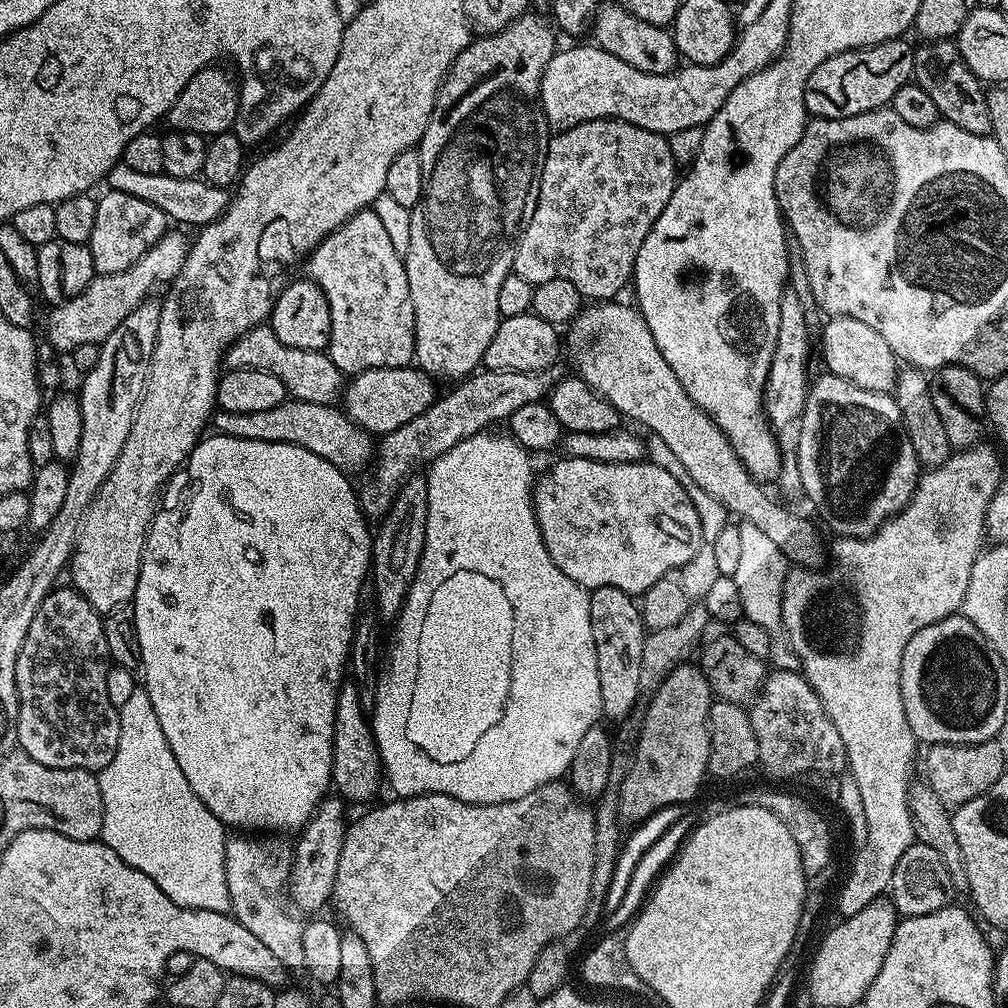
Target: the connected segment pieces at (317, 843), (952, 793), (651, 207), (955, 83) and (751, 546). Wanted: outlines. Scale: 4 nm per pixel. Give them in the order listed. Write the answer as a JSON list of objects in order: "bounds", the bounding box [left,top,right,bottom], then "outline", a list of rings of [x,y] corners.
[{"bounds":[286,795,346,913],"outline":[[[329,795],[321,800],[316,813],[310,817],[303,828],[299,829],[300,841],[295,841],[294,844],[292,879],[288,881],[286,892],[291,903],[301,913],[323,913],[320,911],[323,910],[324,903],[327,905],[331,901],[334,878],[338,878],[338,862],[342,858],[342,842],[346,831],[344,807],[346,807],[345,801],[339,795]]]},{"bounds":[924,739,1006,810],"outline":[[[999,739],[987,740],[981,744],[934,744],[927,749],[924,756],[924,772],[926,783],[932,787],[934,794],[949,809],[955,810],[986,794],[994,782],[1006,770],[1004,764],[1004,748]]]},{"bounds":[512,120,678,302],"outline":[[[591,120],[585,124],[574,126],[565,132],[555,133],[548,142],[548,153],[544,159],[544,169],[540,175],[536,209],[530,218],[530,222],[521,232],[520,239],[516,242],[516,256],[512,260],[512,272],[517,276],[526,278],[526,282],[530,282],[533,286],[542,282],[550,282],[550,278],[566,278],[566,282],[574,282],[574,286],[578,286],[581,297],[592,302],[608,302],[619,297],[616,295],[627,284],[629,287],[632,280],[632,271],[636,265],[638,250],[642,246],[646,234],[650,234],[658,214],[662,214],[662,210],[666,210],[666,202],[670,202],[670,194],[674,194],[677,183],[678,165],[667,135],[642,130],[637,124],[627,124],[624,120]]]},{"bounds":[912,39,991,135],"outline":[[[955,39],[929,40],[919,46],[921,48],[917,47],[912,54],[914,82],[922,90],[926,90],[926,94],[930,94],[937,113],[947,123],[962,130],[970,130],[970,134],[989,135],[991,122],[985,85],[974,74],[974,70],[966,66],[966,58],[962,58]]]},{"bounds":[731,522,798,670],"outline":[[[744,522],[739,525],[739,529],[742,555],[738,561],[738,570],[734,570],[731,577],[738,586],[739,597],[742,598],[744,616],[750,622],[758,622],[758,626],[762,626],[762,630],[766,630],[773,641],[767,654],[770,664],[772,660],[771,667],[776,670],[795,669],[798,661],[792,653],[792,647],[784,641],[782,622],[782,594],[784,580],[790,571],[790,562],[784,557],[782,550],[778,550],[778,546],[774,546],[774,542],[770,542],[770,538],[766,538],[766,534],[758,530],[758,526]]]}]

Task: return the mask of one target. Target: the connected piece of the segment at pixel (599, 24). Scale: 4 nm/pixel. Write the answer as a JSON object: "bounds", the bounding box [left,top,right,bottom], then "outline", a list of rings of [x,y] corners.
{"bounds":[590,2,682,74],"outline":[[[618,2],[601,3],[597,7],[595,17],[590,24],[590,36],[597,48],[614,54],[614,58],[622,58],[622,62],[634,66],[634,70],[650,74],[666,74],[676,71],[682,60],[668,28],[650,26],[642,22],[642,18],[634,18],[634,14],[630,14]]]}

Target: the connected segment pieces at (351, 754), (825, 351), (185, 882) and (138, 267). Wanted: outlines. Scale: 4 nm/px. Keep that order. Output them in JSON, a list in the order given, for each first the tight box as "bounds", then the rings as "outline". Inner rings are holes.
[{"bounds":[332,682,382,801],"outline":[[[344,682],[340,685],[340,693],[336,695],[336,717],[334,718],[334,746],[332,747],[332,783],[335,791],[345,801],[377,799],[376,791],[382,788],[382,765],[380,752],[376,748],[376,739],[372,736],[372,726],[366,709],[362,706],[355,683]]]},{"bounds":[820,316,898,393],"outline":[[[834,316],[823,325],[820,334],[820,352],[824,355],[825,366],[828,367],[825,369],[831,375],[840,376],[854,386],[862,386],[875,392],[891,393],[895,389],[898,361],[886,338],[882,338],[878,330],[866,326],[866,322],[858,322],[858,318]]]},{"bounds":[98,686,232,912],"outline":[[[137,686],[133,696],[119,709],[118,750],[98,773],[104,811],[99,839],[110,846],[110,850],[114,850],[122,862],[134,870],[142,870],[142,874],[146,874],[146,878],[155,882],[162,894],[166,894],[178,906],[228,912],[232,903],[224,861],[226,825],[210,814],[202,798],[198,798],[190,782],[186,782],[186,774],[182,774],[182,766],[178,766],[178,758],[174,758],[170,742],[166,742],[166,734],[162,734],[158,714],[154,714],[154,702],[150,702],[150,694],[146,689]]]},{"bounds":[48,230,189,354],"outline":[[[169,230],[156,245],[146,250],[146,254],[142,254],[142,258],[138,258],[138,262],[134,262],[134,266],[118,274],[96,275],[90,286],[82,290],[82,294],[51,309],[52,313],[48,316],[49,342],[64,354],[71,354],[78,346],[103,344],[106,337],[118,330],[118,322],[122,322],[122,318],[126,318],[130,310],[134,310],[153,295],[152,287],[155,284],[171,285],[186,262],[189,247],[189,237]]]}]

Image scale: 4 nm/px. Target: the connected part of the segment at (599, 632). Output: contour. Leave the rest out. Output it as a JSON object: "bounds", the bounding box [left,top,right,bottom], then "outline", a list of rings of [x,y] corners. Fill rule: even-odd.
{"bounds":[590,586,646,722],"outline":[[[614,586],[593,588],[590,592],[590,630],[594,634],[596,643],[596,657],[598,658],[598,690],[602,694],[602,713],[613,722],[624,720],[630,714],[634,702],[638,702],[638,678],[642,671],[642,646],[646,629],[644,619],[640,616],[637,601],[631,595]]]}

